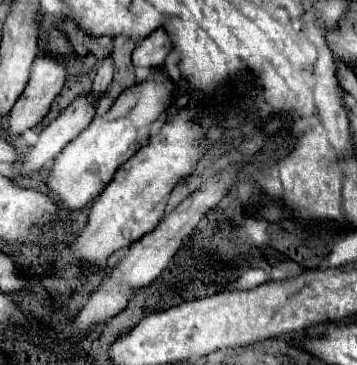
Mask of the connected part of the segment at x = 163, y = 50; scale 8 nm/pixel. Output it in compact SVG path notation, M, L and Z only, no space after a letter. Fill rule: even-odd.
M160 27L150 37L144 37L136 45L132 53L132 63L138 69L154 69L154 67L164 65L164 59L168 57L170 51L172 51L172 41L166 29Z

